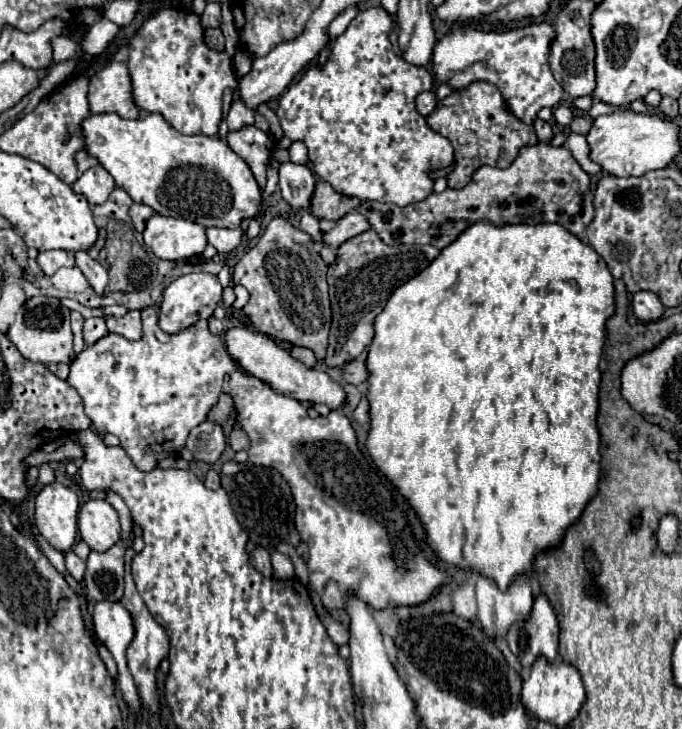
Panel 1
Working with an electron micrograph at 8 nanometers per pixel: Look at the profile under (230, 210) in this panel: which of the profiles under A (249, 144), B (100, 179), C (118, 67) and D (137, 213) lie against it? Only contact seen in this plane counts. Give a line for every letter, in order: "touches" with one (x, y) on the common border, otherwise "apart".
A: touches (245, 163)
B: touches (108, 173)
C: touches (116, 114)
D: touches (145, 205)

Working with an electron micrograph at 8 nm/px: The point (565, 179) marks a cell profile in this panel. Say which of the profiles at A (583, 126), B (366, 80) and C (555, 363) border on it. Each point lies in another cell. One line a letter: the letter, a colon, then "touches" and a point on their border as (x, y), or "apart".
A: apart
B: touches (395, 203)
C: touches (516, 223)

